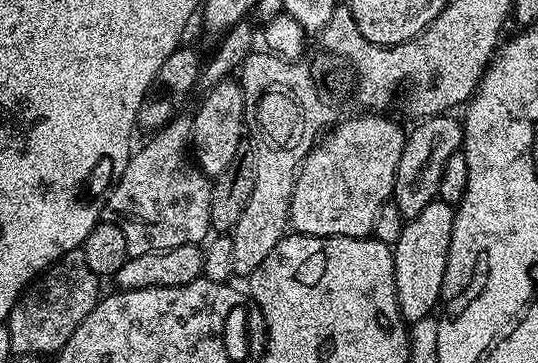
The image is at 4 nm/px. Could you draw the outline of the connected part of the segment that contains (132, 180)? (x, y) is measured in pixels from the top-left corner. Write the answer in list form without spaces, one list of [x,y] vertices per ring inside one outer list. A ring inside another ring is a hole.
[[[175,117],[149,138],[152,139],[141,150],[139,147],[129,157],[122,176],[109,189],[113,190],[108,194],[108,206],[106,202],[107,213],[112,213],[110,220],[126,236],[129,258],[178,248],[178,244],[203,243],[212,230],[212,182],[190,153],[191,117]]]

